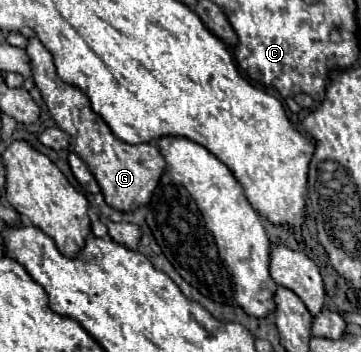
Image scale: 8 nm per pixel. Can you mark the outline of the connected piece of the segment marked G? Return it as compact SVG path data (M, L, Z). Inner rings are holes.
M37 38L29 40L27 54L31 58L35 86L41 90L41 96L57 126L67 134L71 134L71 150L79 154L79 158L89 166L91 174L95 176L105 196L105 202L119 212L133 212L139 206L147 204L165 170L165 160L159 148L151 144L151 150L137 150L133 144L119 140L111 132L111 128L103 122L103 118L91 110L89 98L77 86L57 80L59 76L55 72L53 56L45 50L45 46Z

